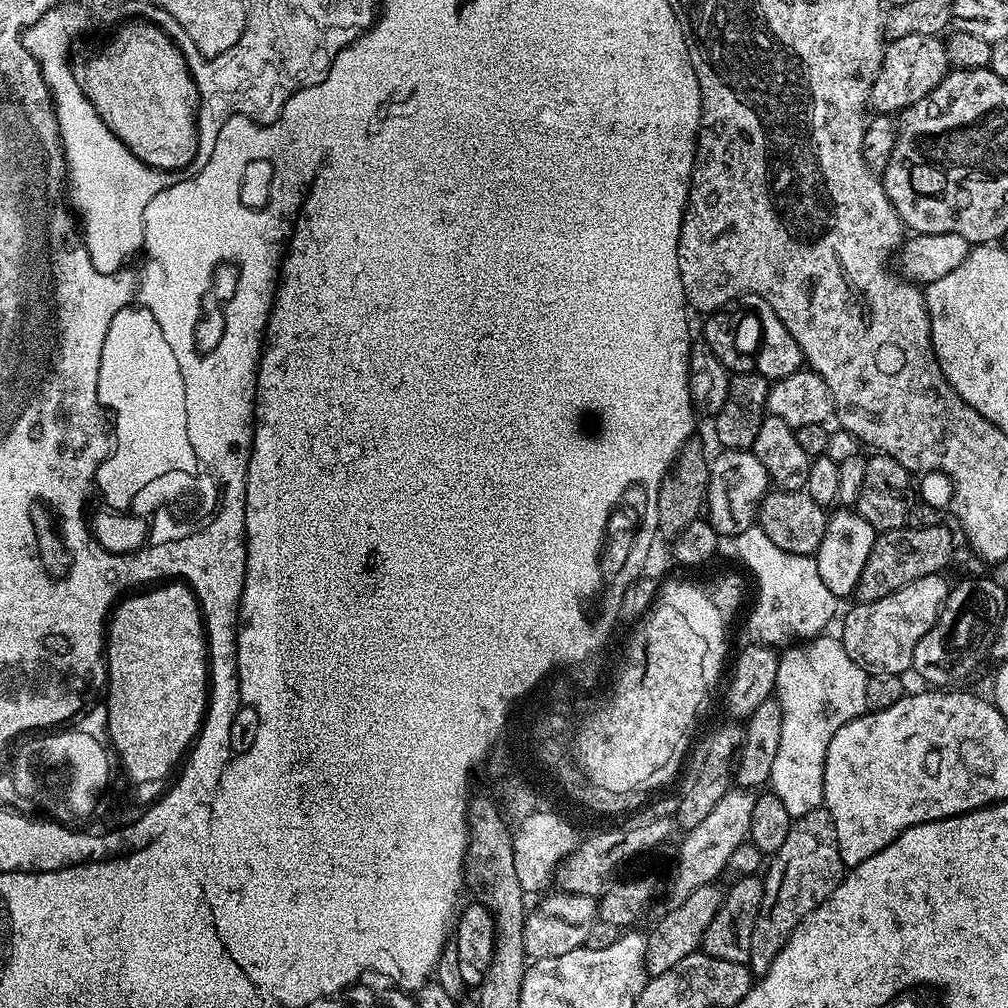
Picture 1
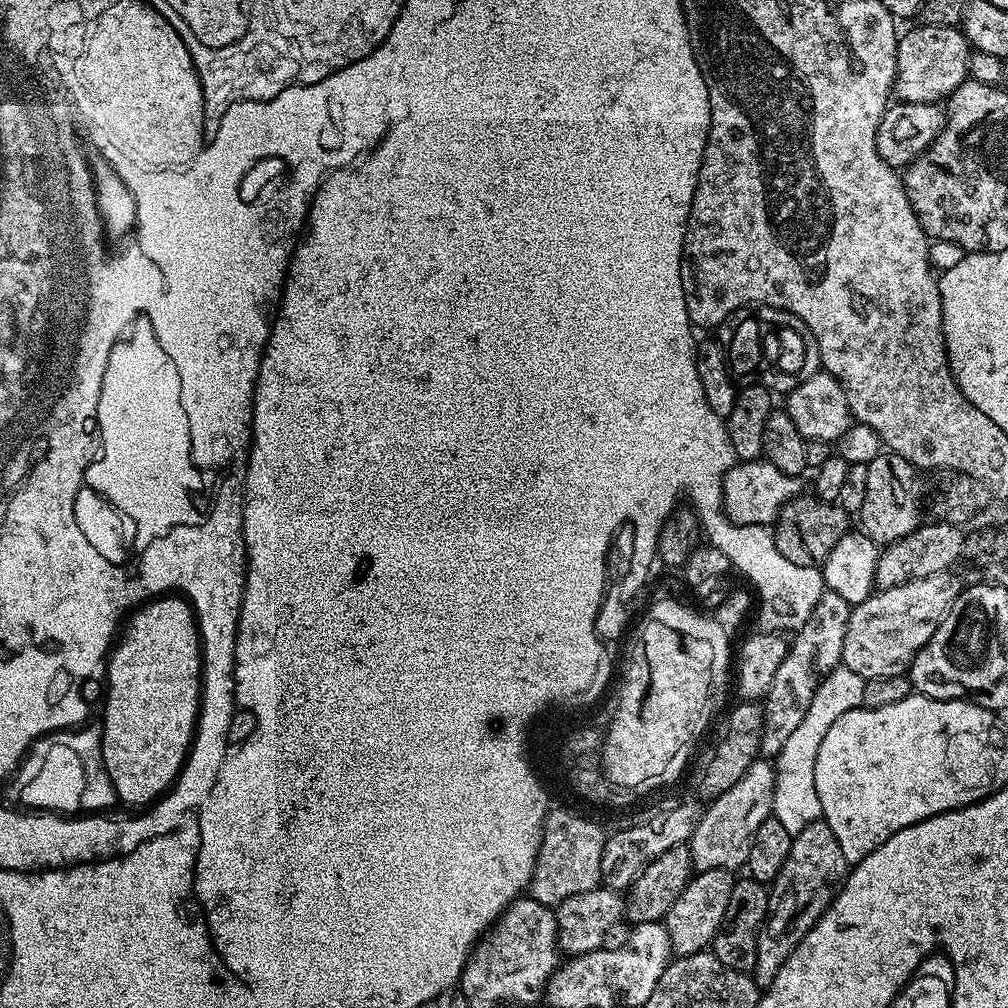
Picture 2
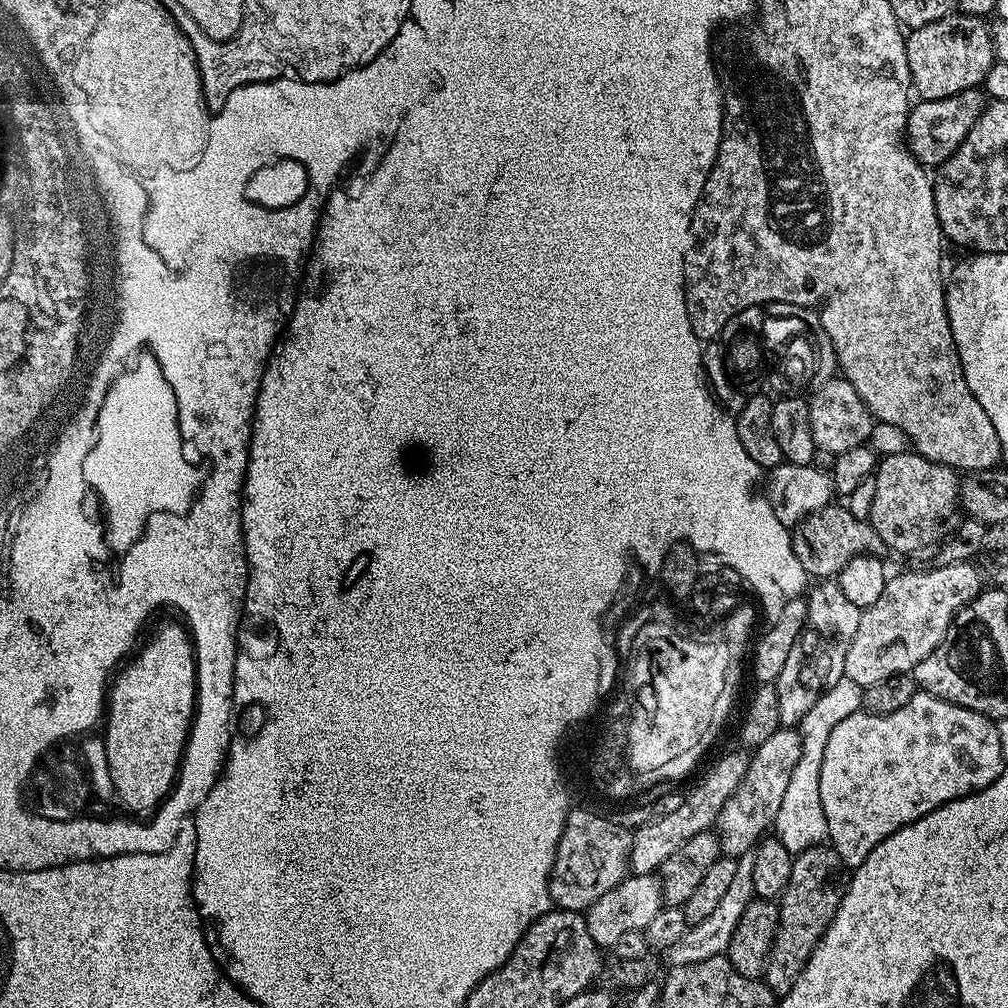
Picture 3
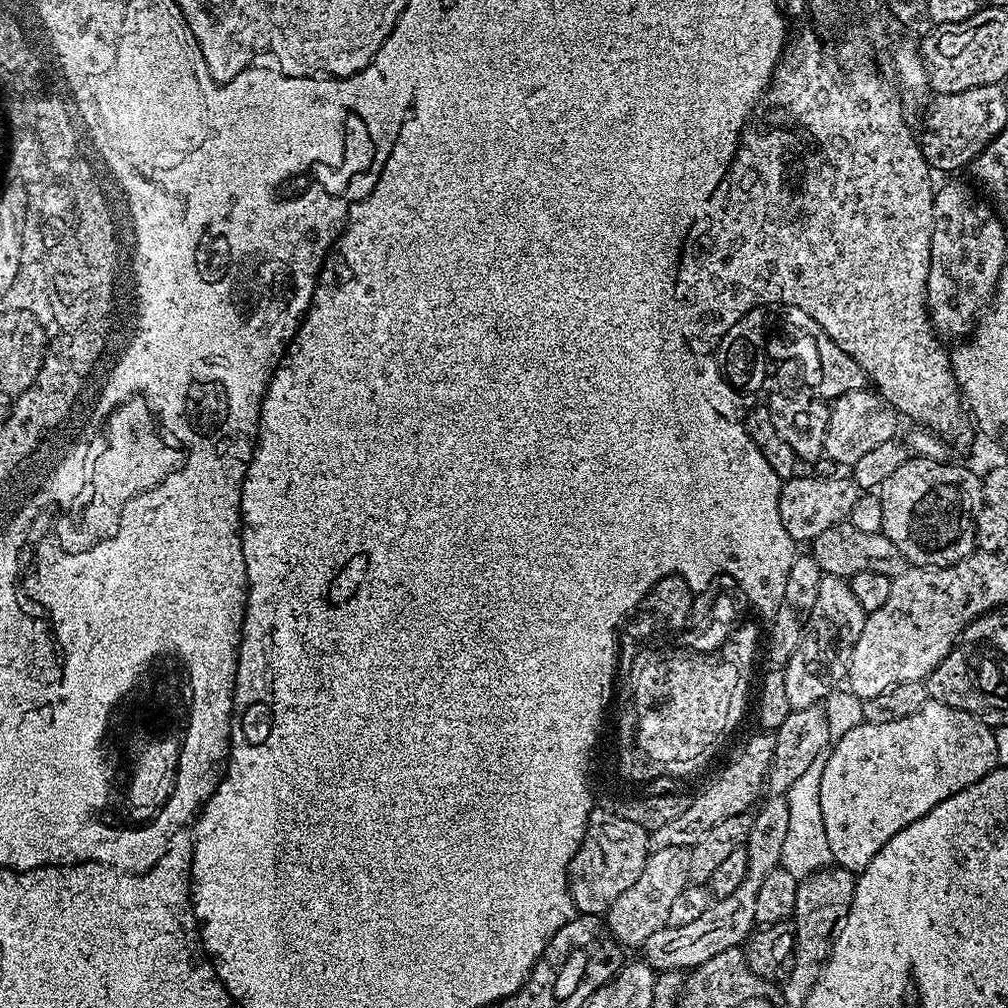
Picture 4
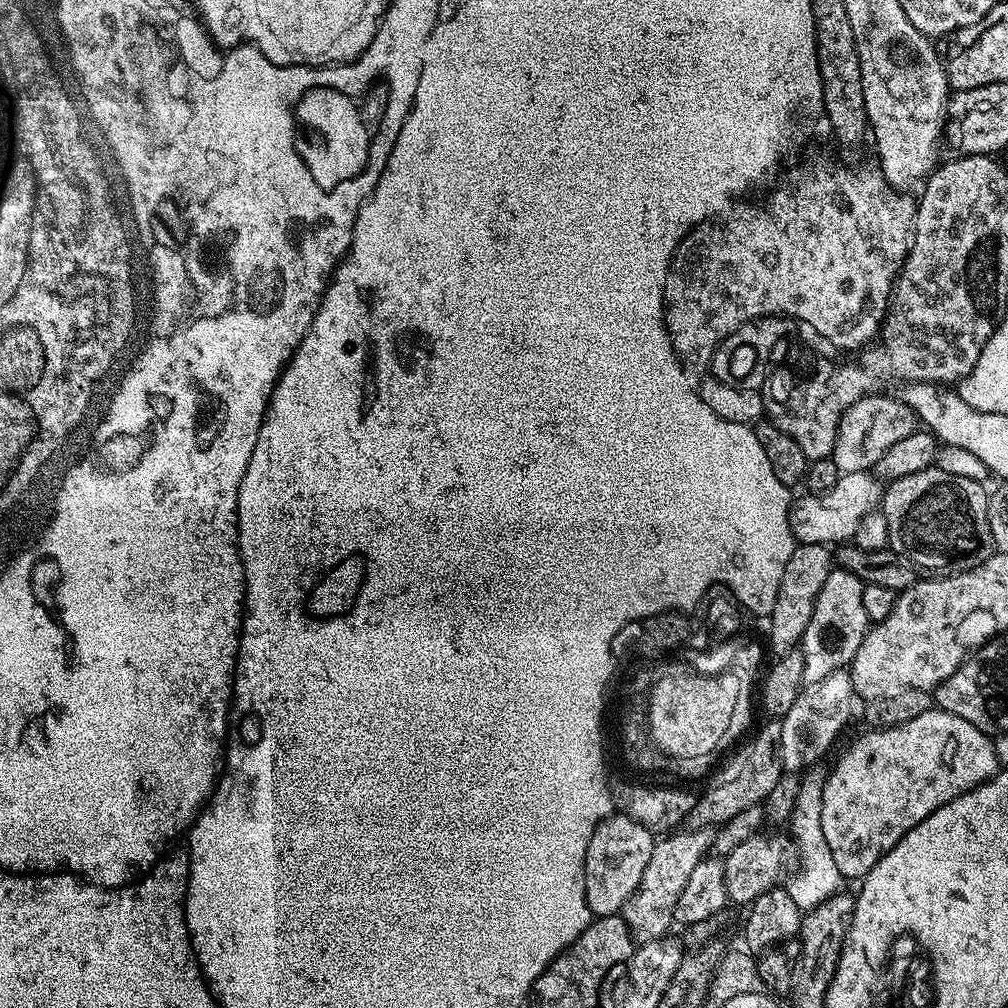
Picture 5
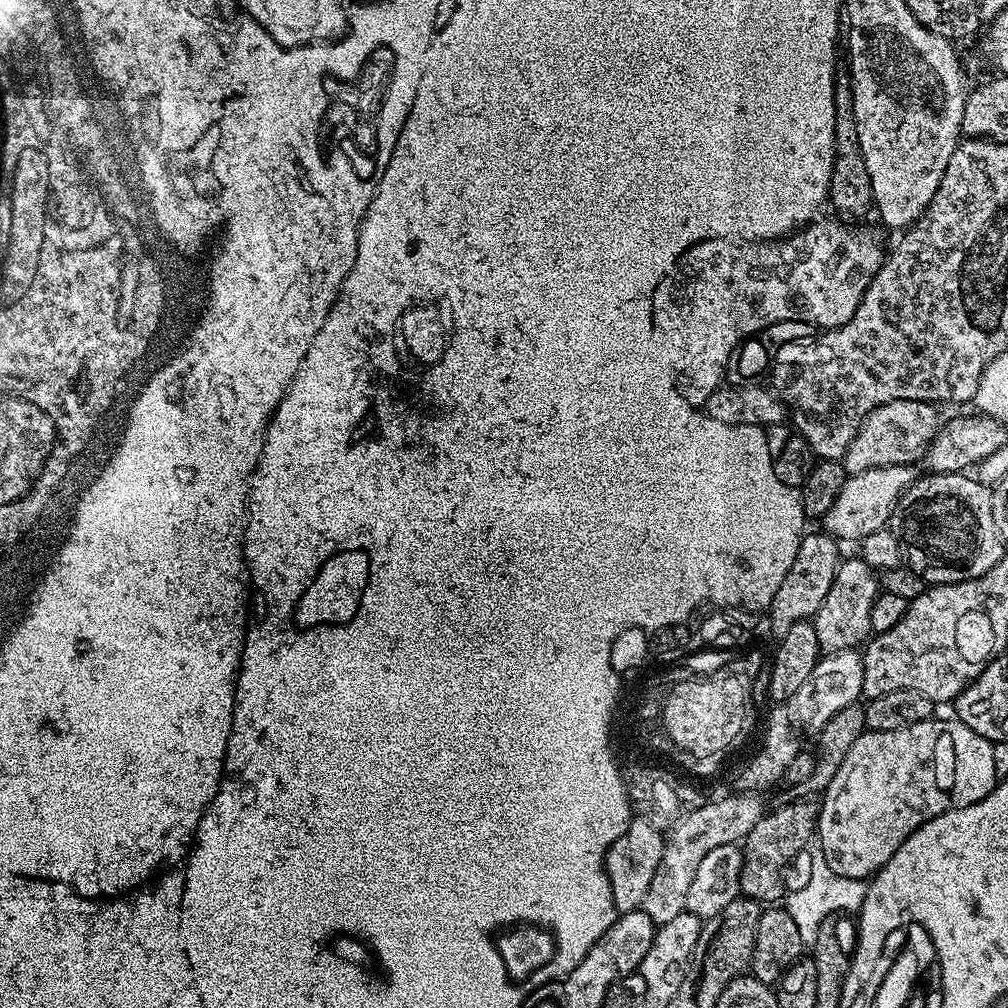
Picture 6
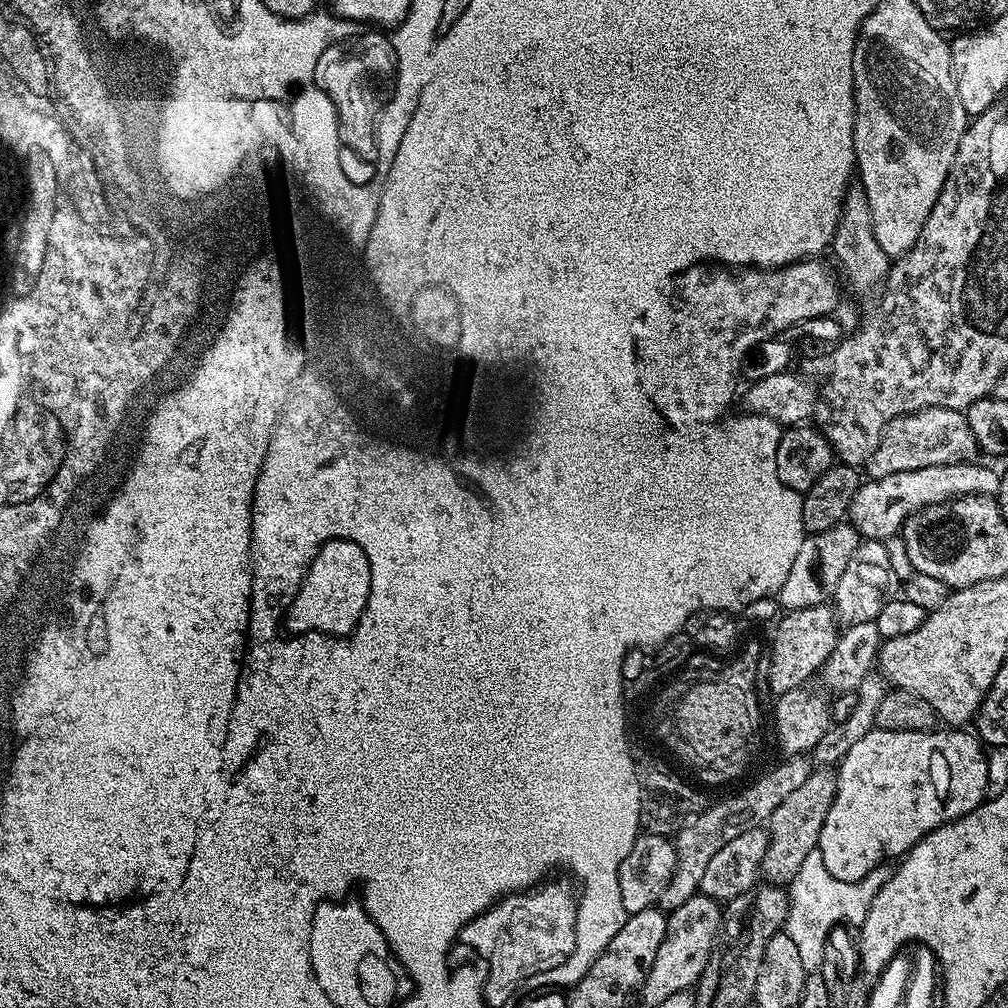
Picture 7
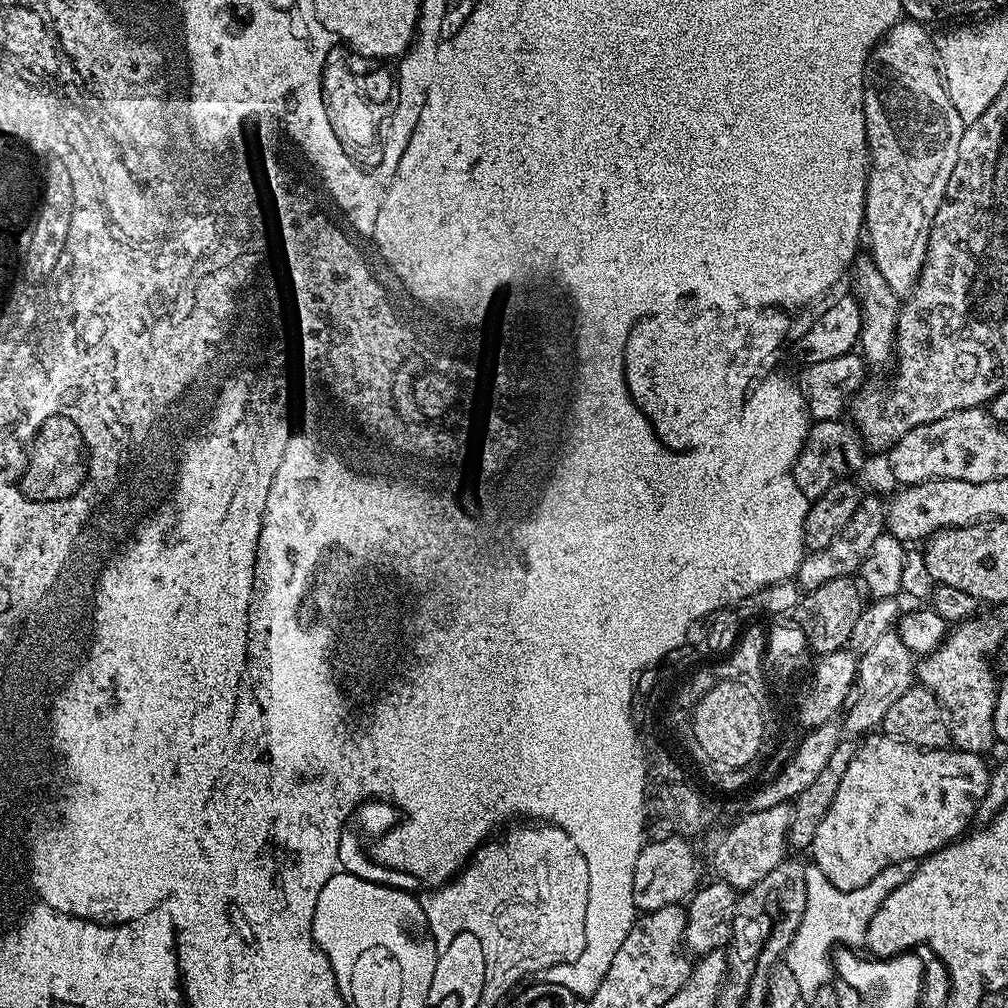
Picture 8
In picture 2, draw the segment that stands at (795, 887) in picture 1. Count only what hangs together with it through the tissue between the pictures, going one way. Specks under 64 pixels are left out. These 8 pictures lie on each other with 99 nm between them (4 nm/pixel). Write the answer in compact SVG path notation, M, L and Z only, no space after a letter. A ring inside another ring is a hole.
M824 819L810 822L810 826L806 826L806 830L793 836L790 854L786 854L786 862L782 862L782 870L778 870L778 878L774 878L768 888L768 916L764 919L764 925L758 934L756 961L750 975L761 990L770 987L774 978L778 978L778 970L782 970L786 958L790 958L790 954L794 954L798 942L802 942L802 938L806 938L806 934L815 926L818 918L822 918L824 911L830 907L836 893L843 888L849 871L850 866L842 854L842 849L838 847L838 838L834 838L834 830L830 830L830 826Z

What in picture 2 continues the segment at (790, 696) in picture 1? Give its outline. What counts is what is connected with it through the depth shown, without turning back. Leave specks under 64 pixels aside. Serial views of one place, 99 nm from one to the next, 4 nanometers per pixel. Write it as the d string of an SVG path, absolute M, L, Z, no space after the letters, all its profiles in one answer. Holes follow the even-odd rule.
M843 666L833 668L821 679L814 698L810 698L810 710L806 710L802 723L794 729L794 734L790 734L790 738L782 746L780 755L775 757L776 789L772 815L778 818L778 822L782 822L782 826L786 826L792 837L806 830L810 822L822 817L822 802L818 802L818 790L814 790L814 762L818 758L818 746L822 746L826 730L834 726L837 718L842 718L842 714L863 705L864 682L861 676L854 674L854 670Z

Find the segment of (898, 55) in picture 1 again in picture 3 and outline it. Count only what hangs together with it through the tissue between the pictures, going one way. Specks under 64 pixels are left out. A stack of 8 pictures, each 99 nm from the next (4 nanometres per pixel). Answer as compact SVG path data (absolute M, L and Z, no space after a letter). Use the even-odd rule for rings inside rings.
M946 15L941 20L911 29L904 45L912 86L920 100L941 100L962 90L980 88L996 60L989 25L978 16Z

